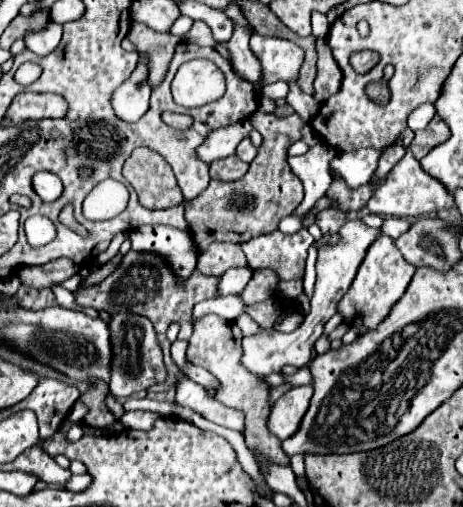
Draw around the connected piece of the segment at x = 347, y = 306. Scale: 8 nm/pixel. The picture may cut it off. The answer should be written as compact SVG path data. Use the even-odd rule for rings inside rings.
M380 234L370 244L370 250L366 252L366 258L362 260L362 266L358 268L358 274L350 286L350 294L346 294L346 298L342 298L342 302L338 304L338 312L342 314L344 322L350 326L366 326L374 330L374 326L378 326L378 322L386 318L390 306L398 302L398 298L404 294L406 286L410 284L410 278L414 276L414 270L414 266L406 264L394 240Z

